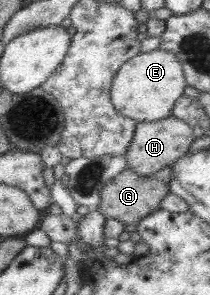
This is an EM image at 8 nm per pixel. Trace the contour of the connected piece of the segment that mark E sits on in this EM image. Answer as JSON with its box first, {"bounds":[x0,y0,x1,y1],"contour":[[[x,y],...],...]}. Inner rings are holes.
{"bounds":[111,48,188,122],"contour":[[[156,48],[126,62],[113,81],[111,95],[121,115],[140,122],[156,122],[173,116],[174,106],[184,96],[188,79],[181,61],[174,52]]]}

